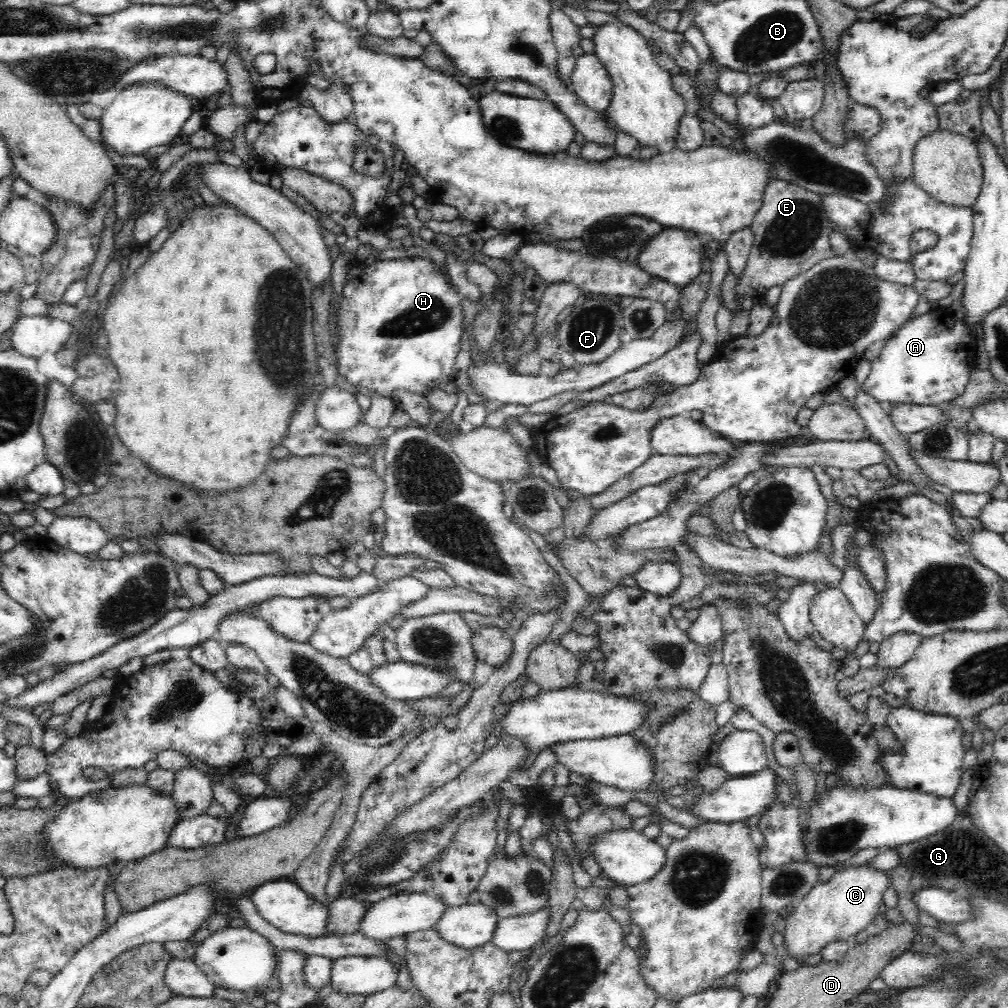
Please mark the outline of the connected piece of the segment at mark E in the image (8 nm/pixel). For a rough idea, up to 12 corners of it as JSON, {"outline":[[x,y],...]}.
{"outline":[[773,180],[736,303],[836,256],[823,195]]}

